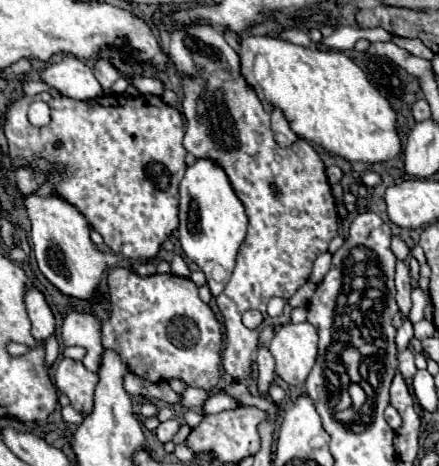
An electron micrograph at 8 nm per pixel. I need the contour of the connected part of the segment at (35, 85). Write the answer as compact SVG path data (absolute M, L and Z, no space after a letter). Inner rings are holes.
M24 81L22 83L22 91L26 93L26 95L36 95L36 93L42 93L42 91L48 91L48 93L52 93L52 95L58 95L58 91L54 91L52 87L48 87L46 83L42 83L42 81Z

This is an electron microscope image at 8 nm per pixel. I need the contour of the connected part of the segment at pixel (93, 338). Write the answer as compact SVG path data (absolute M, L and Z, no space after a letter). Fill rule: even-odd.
M70 311L62 325L62 341L64 346L86 347L88 353L84 357L84 365L90 371L98 371L102 359L102 341L100 341L100 323L90 313Z

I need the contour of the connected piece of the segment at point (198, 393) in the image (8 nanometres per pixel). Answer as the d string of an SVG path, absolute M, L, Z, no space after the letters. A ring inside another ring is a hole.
M188 387L184 393L182 393L182 405L186 409L196 409L204 403L204 399L208 397L208 391L204 389L194 389L194 387Z

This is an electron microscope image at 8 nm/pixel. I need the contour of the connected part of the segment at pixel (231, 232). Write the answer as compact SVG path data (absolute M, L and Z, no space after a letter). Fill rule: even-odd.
M198 159L192 167L186 169L186 175L180 183L180 227L178 239L190 261L194 261L206 275L208 287L214 297L218 297L236 263L236 253L240 243L246 237L248 217L244 205L238 201L236 193L230 189L230 181L214 161Z

